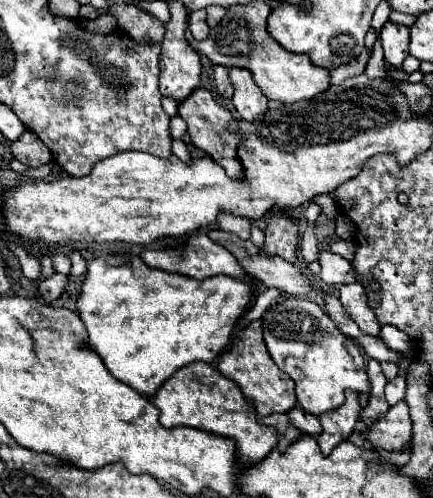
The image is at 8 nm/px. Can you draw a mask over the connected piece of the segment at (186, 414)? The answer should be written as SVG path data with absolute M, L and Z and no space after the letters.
M203 361L185 365L177 375L167 379L159 387L159 391L153 397L149 397L149 401L161 411L159 423L167 429L175 425L187 425L193 429L203 429L209 433L219 433L223 437L235 439L239 451L239 465L259 463L273 447L277 447L277 431L273 427L257 423L255 409L243 397L239 385L221 375L215 365L207 365Z

